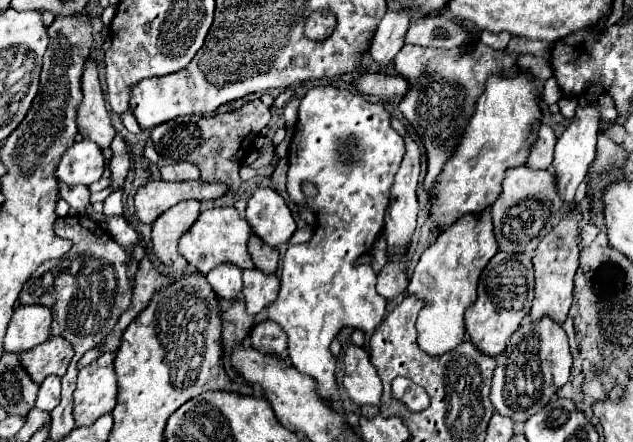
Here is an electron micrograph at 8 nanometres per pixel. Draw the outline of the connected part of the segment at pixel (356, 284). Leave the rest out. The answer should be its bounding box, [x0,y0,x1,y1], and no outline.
[266,86,404,410]

